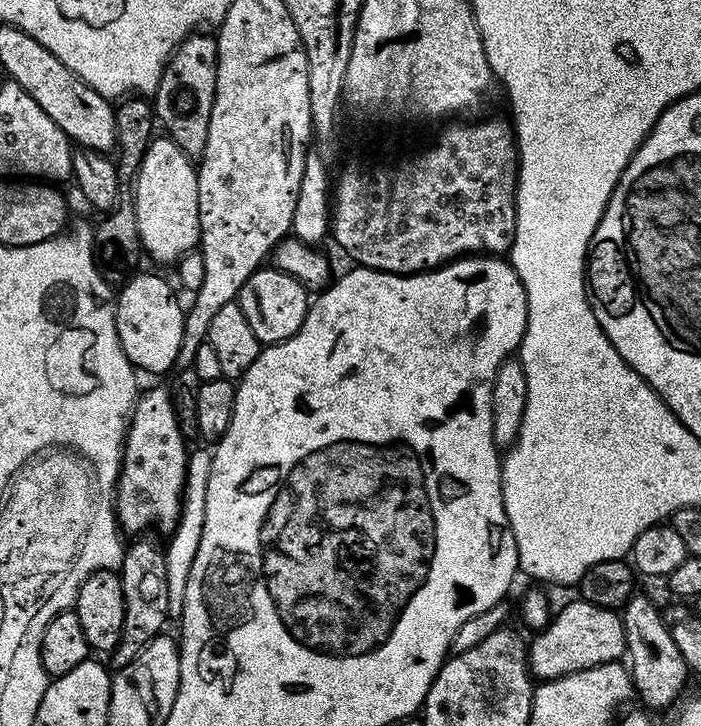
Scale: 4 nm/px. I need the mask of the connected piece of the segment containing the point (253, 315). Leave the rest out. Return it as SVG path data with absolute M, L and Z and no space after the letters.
M261 266L244 276L238 302L242 306L242 314L246 314L246 322L250 322L250 327L254 329L254 335L260 339L261 345L267 346L298 334L310 307L310 292L282 269Z

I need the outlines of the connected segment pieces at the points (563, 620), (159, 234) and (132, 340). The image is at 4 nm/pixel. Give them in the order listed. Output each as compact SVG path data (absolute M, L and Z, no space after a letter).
M573 598L560 613L557 611L551 617L543 629L531 637L530 671L537 681L557 680L559 676L578 674L578 670L590 670L599 664L619 661L625 652L621 613Z
M153 139L136 176L136 221L143 251L160 264L171 265L200 243L197 169L173 140Z
M143 272L129 276L115 297L116 333L133 368L141 373L168 372L181 359L186 312L162 277Z

